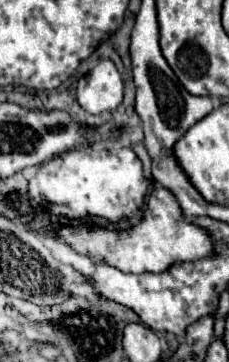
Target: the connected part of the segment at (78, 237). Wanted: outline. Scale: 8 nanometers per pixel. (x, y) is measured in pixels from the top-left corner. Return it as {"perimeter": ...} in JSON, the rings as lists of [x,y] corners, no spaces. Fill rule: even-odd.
{"perimeter":[[[156,187],[150,193],[150,201],[140,225],[130,231],[108,231],[94,227],[92,223],[62,227],[56,233],[58,241],[88,257],[100,257],[108,265],[118,267],[124,273],[160,273],[178,261],[194,261],[212,253],[212,239],[192,221],[186,221],[180,213],[180,205],[164,187]]]}

